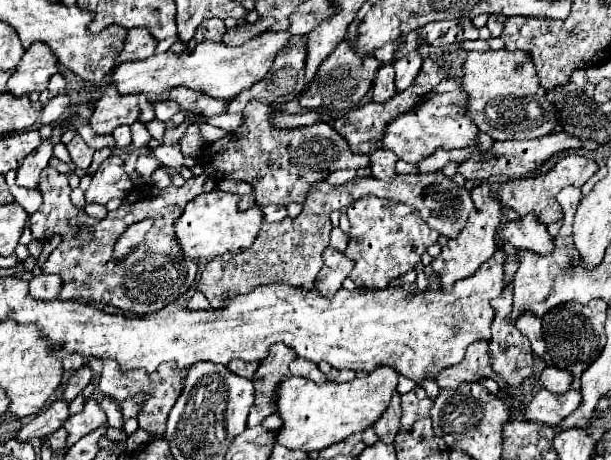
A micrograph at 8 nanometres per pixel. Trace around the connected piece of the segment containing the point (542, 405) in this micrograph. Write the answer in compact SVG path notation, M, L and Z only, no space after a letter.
M541 388L523 414L531 422L541 422L549 428L557 428L579 406L581 406L579 390L567 390L565 394L551 394L549 390Z

